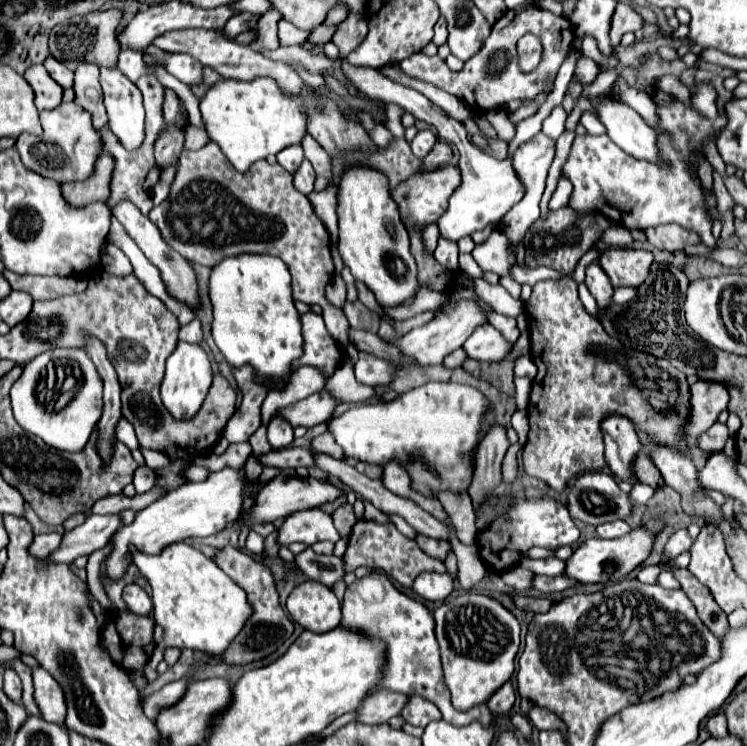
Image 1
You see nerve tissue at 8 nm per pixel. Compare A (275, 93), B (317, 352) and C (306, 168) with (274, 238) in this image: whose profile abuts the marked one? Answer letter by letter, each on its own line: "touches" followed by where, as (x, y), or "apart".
A: touches (229, 159)
B: touches (329, 332)
C: touches (297, 189)

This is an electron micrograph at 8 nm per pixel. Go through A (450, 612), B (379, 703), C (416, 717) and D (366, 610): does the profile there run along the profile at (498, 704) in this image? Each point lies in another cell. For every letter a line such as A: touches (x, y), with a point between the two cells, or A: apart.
A: touches (496, 691)
B: apart
C: apart
D: touches (490, 711)

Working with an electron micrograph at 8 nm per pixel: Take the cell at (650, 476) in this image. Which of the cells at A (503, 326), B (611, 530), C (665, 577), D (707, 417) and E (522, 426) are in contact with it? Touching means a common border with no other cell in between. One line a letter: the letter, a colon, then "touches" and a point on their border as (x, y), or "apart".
A: apart
B: apart
C: apart
D: apart
E: apart

